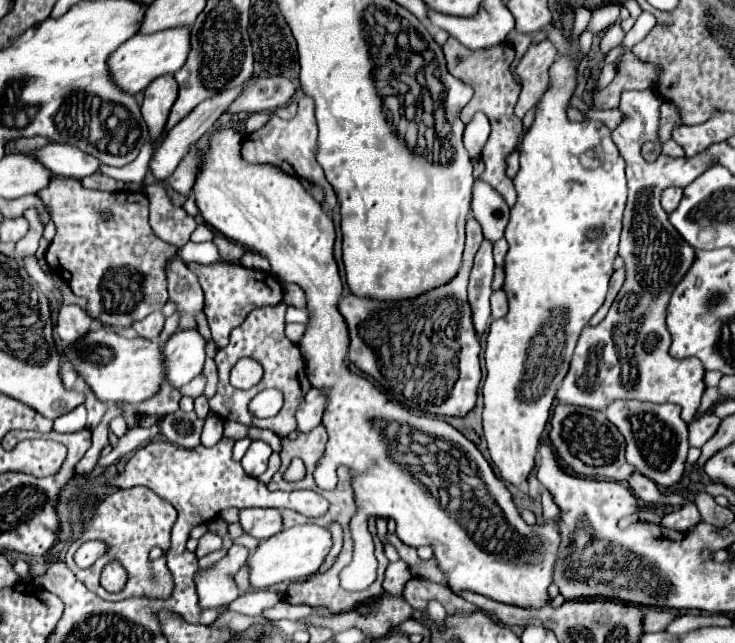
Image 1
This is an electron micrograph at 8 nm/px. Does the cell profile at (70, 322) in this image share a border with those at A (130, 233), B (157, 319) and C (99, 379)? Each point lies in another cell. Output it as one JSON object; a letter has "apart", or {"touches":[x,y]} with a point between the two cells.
{"A":{"touches":[90,317]},"B":"apart","C":{"touches":[81,338]}}

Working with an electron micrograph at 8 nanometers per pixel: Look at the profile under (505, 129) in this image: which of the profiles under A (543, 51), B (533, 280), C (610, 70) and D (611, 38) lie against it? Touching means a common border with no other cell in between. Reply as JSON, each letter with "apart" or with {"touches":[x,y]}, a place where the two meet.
{"A":{"touches":[515,104]},"B":{"touches":[516,193]},"C":"apart","D":"apart"}

